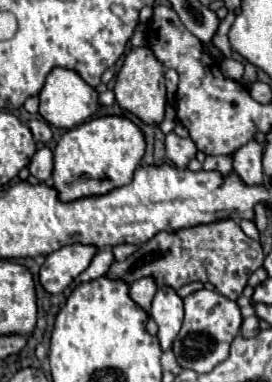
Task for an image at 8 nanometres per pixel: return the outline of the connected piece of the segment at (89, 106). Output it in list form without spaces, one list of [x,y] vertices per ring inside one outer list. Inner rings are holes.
[[[52,69],[48,73],[46,83],[38,97],[40,97],[38,113],[52,127],[60,127],[60,129],[72,129],[72,127],[84,123],[88,117],[98,113],[98,109],[102,107],[98,103],[98,91],[94,87],[86,85],[86,81],[82,81],[82,77],[78,77],[78,73],[74,73],[70,69]]]

